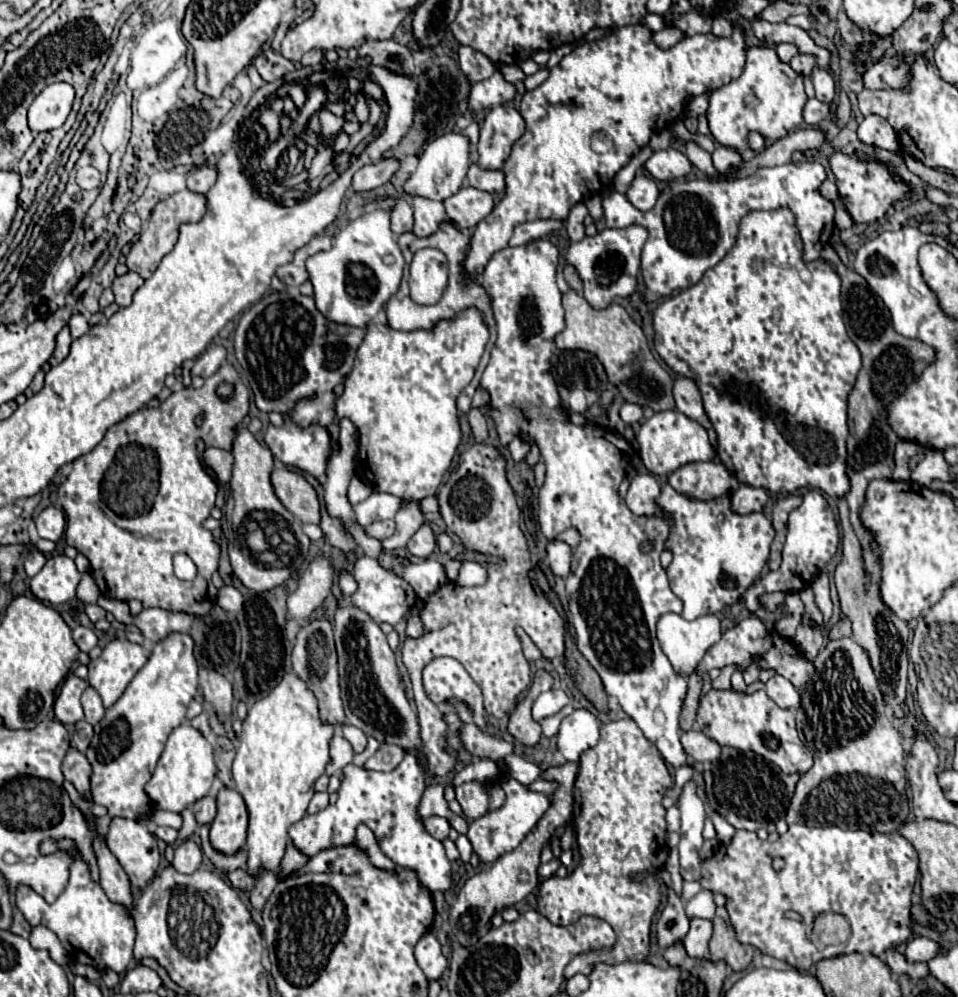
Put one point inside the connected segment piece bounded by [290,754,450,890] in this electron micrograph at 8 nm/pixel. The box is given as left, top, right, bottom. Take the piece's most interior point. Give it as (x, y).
(386, 802)

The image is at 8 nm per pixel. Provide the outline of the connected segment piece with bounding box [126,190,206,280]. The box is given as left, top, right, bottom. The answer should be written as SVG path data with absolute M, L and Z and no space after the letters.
M182 190L174 196L158 202L156 208L152 210L152 216L148 220L146 230L142 230L138 242L132 244L132 248L126 256L126 266L132 272L136 272L140 278L148 280L152 276L152 272L156 270L156 266L160 264L160 260L166 254L170 254L170 250L174 248L174 242L178 240L180 226L188 224L188 222L200 222L204 218L204 214L206 214L206 196L198 194L198 192L192 192L192 190Z

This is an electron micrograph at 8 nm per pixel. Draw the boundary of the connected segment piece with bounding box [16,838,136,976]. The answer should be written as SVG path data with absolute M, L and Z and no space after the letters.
M46 838L40 846L42 854L56 854L56 852L68 852L72 854L72 864L70 864L70 880L64 892L48 904L40 894L36 894L30 886L18 886L16 890L16 906L24 914L24 918L30 922L30 926L46 926L50 928L66 948L66 952L84 964L92 964L98 970L114 970L120 976L128 970L132 962L132 948L134 948L134 920L132 916L118 904L110 902L104 894L104 890L92 882L90 878L90 868L86 860L76 852L74 844L70 840L54 840Z

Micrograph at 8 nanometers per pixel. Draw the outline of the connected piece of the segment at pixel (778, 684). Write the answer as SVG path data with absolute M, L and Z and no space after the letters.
M772 676L764 686L764 690L780 708L788 708L788 710L800 708L800 692L786 678Z

